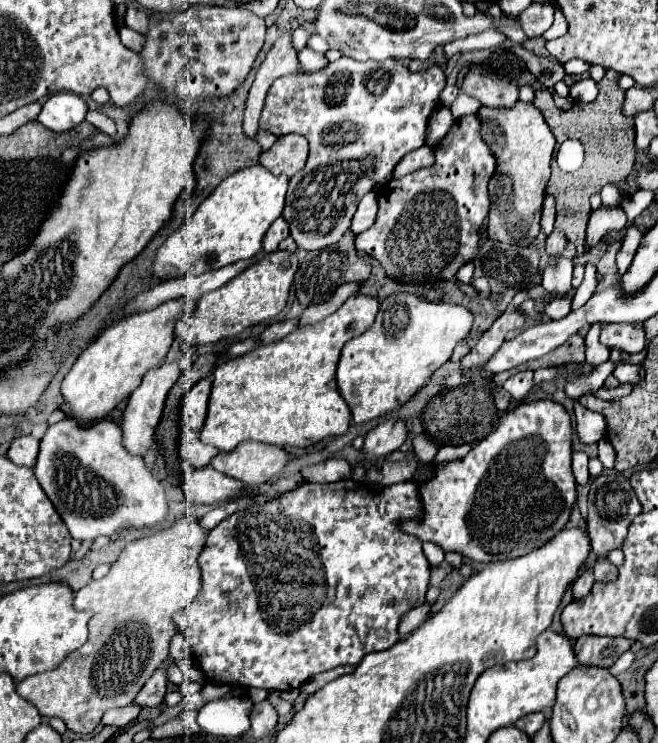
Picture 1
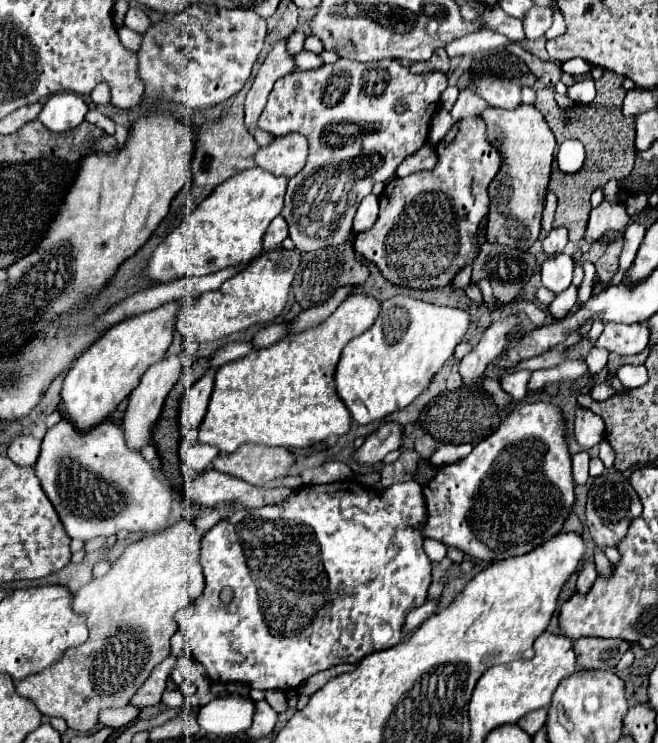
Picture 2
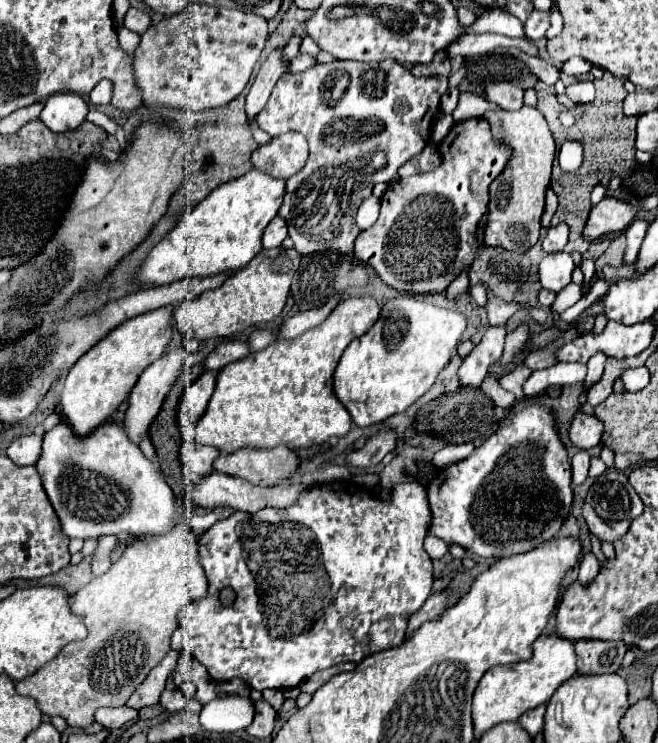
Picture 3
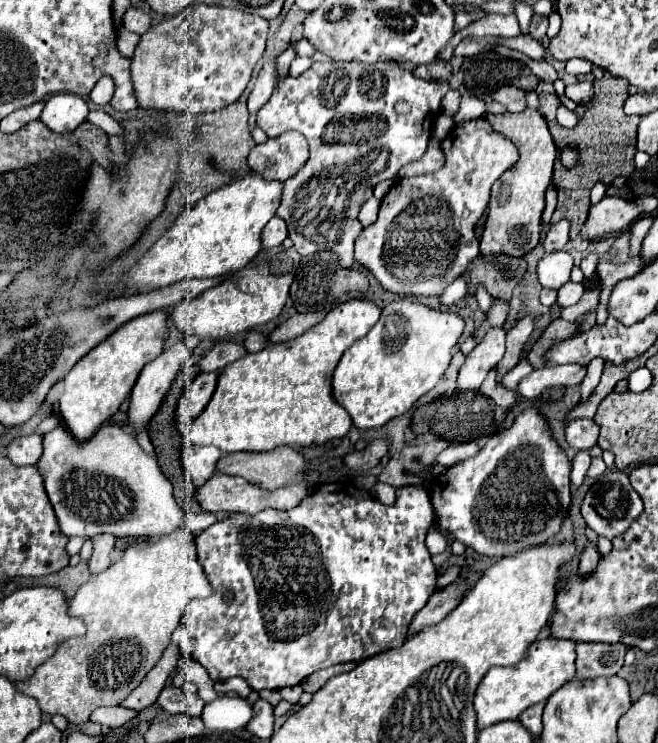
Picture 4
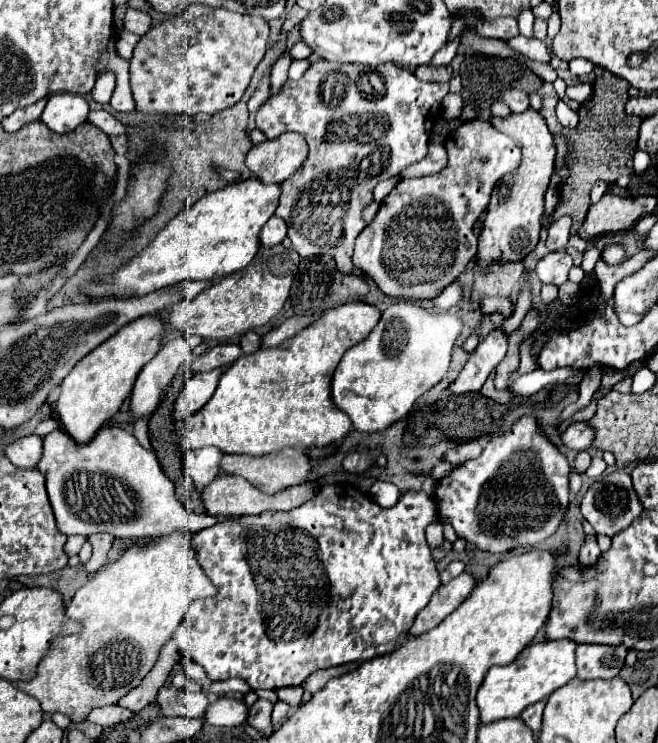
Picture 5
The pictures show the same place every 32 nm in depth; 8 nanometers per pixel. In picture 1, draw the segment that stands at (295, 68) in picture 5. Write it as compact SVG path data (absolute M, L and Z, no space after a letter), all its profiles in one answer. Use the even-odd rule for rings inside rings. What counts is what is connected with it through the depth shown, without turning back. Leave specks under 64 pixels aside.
M308 46L304 50L300 50L298 58L300 58L300 64L302 64L304 72L318 72L328 64L328 58L324 54L320 54L320 52L316 52Z

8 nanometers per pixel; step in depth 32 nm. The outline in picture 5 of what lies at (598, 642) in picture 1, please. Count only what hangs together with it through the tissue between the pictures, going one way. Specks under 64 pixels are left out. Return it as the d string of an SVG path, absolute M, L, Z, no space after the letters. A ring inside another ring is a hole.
M578 644L576 646L576 668L580 680L594 678L614 678L624 666L626 658L624 646L608 646L608 644Z

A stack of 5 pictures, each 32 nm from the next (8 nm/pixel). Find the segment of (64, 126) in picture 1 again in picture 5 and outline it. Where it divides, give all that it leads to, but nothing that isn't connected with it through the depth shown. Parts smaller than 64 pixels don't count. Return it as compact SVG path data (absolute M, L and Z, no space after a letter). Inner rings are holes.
M62 92L62 94L52 94L48 98L40 120L52 132L64 134L72 132L76 126L86 122L86 118L88 118L88 102L78 94Z

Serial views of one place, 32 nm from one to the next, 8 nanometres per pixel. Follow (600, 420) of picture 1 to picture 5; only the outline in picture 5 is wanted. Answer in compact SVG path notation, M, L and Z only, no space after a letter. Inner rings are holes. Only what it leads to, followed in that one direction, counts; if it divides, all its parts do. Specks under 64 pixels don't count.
M584 420L584 422L572 422L566 430L564 430L564 434L562 434L562 440L564 440L564 444L568 446L568 448L572 448L572 450L588 450L590 448L590 444L592 444L592 438L594 436L594 430L592 430L592 426L588 424L588 420Z

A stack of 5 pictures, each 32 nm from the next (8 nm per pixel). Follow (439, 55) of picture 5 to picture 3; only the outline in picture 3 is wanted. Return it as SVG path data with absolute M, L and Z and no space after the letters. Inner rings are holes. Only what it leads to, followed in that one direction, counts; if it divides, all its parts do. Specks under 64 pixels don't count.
M486 10L474 24L472 24L472 34L476 32L494 32L494 34L504 34L508 38L522 38L524 28L518 18L504 10Z

